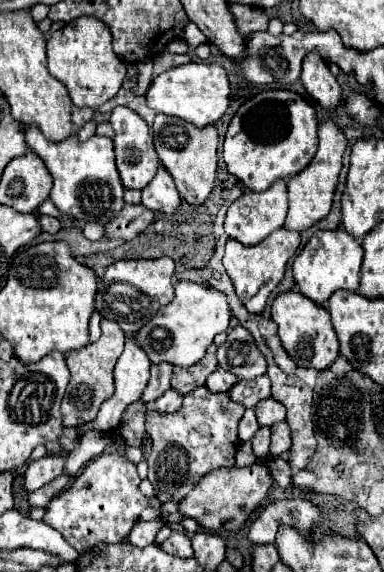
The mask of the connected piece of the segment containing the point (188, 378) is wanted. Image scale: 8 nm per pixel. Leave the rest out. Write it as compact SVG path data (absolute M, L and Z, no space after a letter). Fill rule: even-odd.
M212 344L206 352L206 356L194 364L194 366L174 366L174 374L172 374L172 388L178 390L180 394L190 394L194 388L198 386L204 386L206 384L206 378L218 368L218 362L216 362L216 346Z

